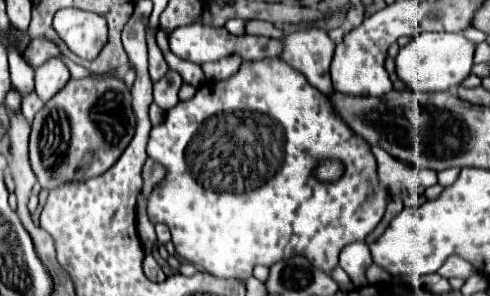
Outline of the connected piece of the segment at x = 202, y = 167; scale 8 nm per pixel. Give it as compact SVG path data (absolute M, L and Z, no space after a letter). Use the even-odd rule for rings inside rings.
M269 59L269 61L253 61L253 63L241 63L239 71L225 79L225 81L207 81L205 85L201 85L195 93L195 97L191 97L189 101L179 101L173 109L169 109L165 113L165 119L161 125L155 125L151 129L151 137L149 137L149 145L147 145L147 155L151 159L155 159L157 163L167 167L167 177L153 189L151 197L149 197L149 221L155 223L165 223L173 235L173 245L179 257L187 259L193 265L199 265L205 273L219 277L219 279L249 279L253 275L253 267L255 265L267 265L271 267L277 261L283 261L285 257L293 257L297 253L307 255L309 261L313 261L313 265L317 265L321 271L331 273L331 269L337 265L339 253L345 245L355 243L355 241L363 241L381 221L383 213L385 213L385 205L387 205L387 189L379 185L377 179L377 163L375 157L369 149L369 143L365 139L361 139L337 113L335 107L331 105L331 101L313 85L307 83L307 79L303 77L303 73L299 73L297 69L293 69L289 63L285 63L283 59ZM321 159L339 159L345 165L345 173L341 179L333 181L333 183L321 183L313 177L313 167L321 161Z

